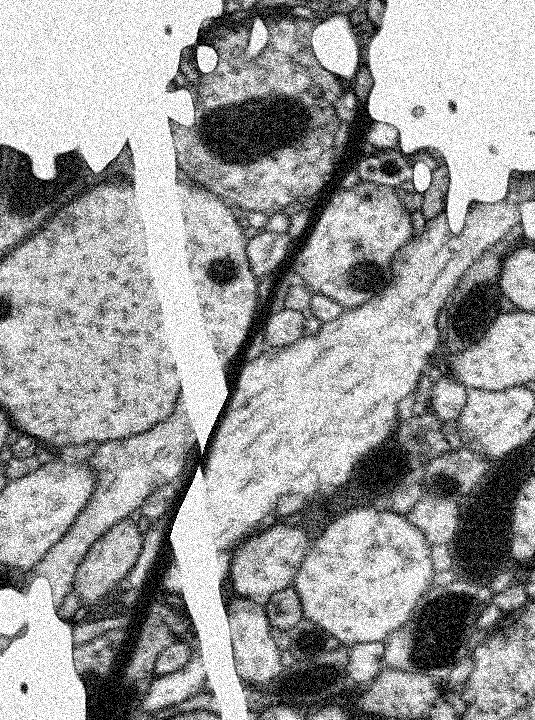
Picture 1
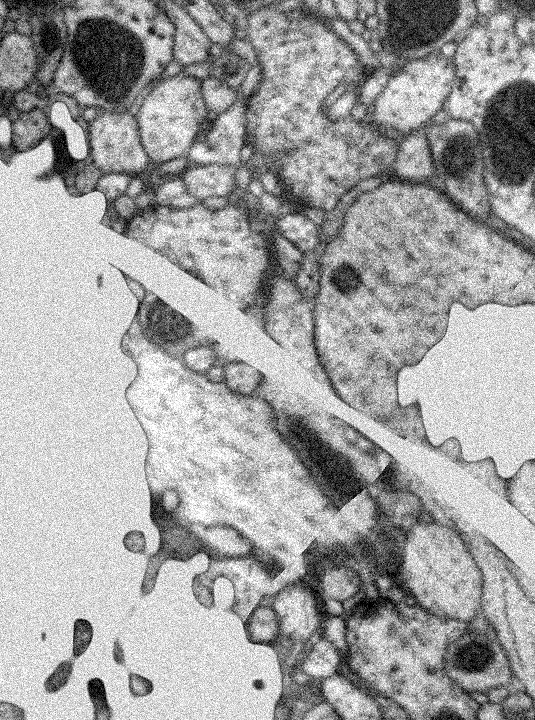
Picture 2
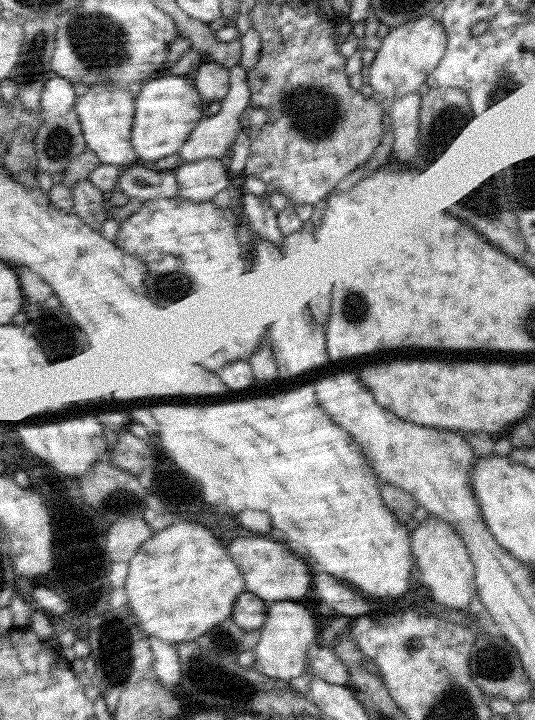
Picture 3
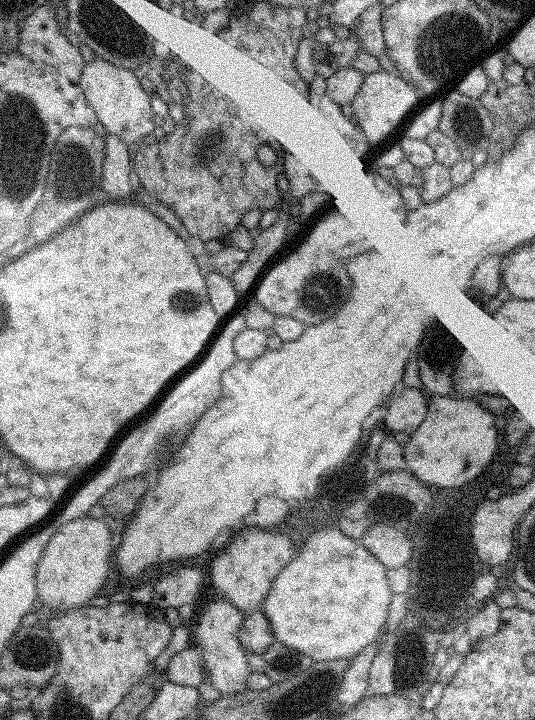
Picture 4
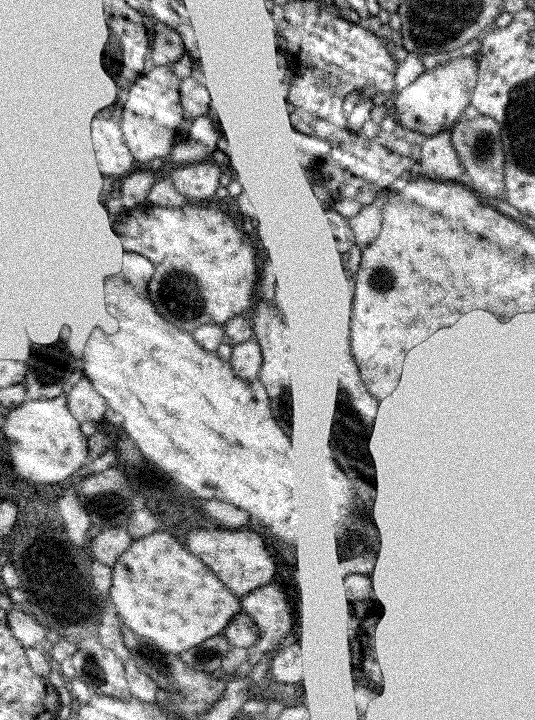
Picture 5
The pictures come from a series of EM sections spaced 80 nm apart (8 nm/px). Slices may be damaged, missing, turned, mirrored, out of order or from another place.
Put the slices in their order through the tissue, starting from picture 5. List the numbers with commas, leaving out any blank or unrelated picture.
5, 2, 4, 3, 1

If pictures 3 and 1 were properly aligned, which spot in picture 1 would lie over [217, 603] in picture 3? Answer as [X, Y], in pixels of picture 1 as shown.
[313, 604]

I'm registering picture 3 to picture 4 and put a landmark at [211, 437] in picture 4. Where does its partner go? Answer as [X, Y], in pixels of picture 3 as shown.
[323, 458]

